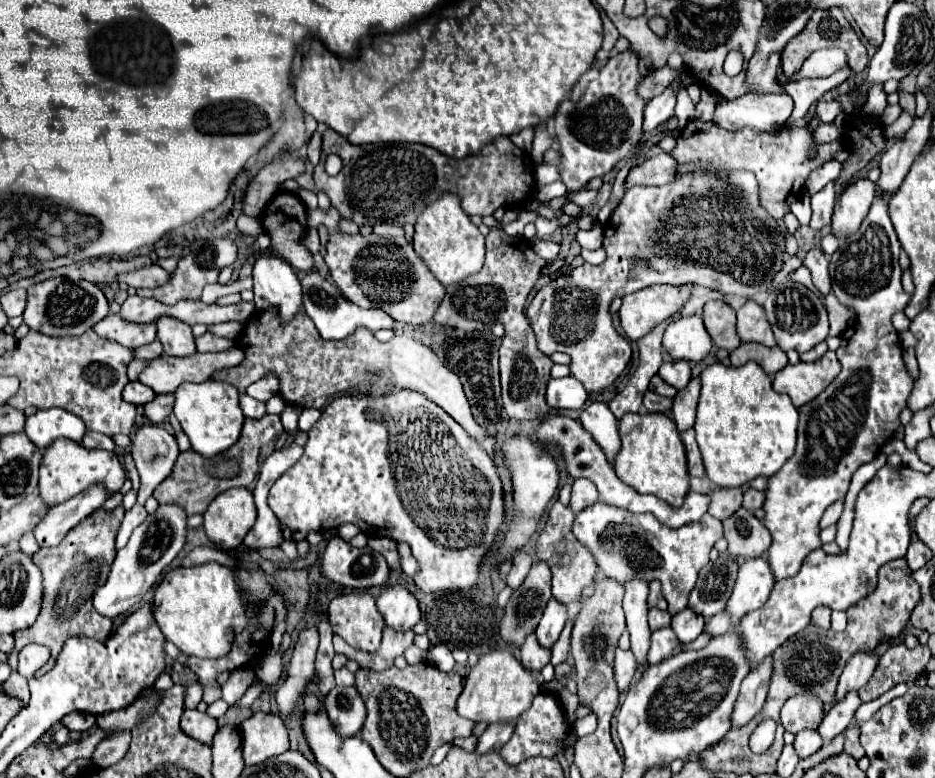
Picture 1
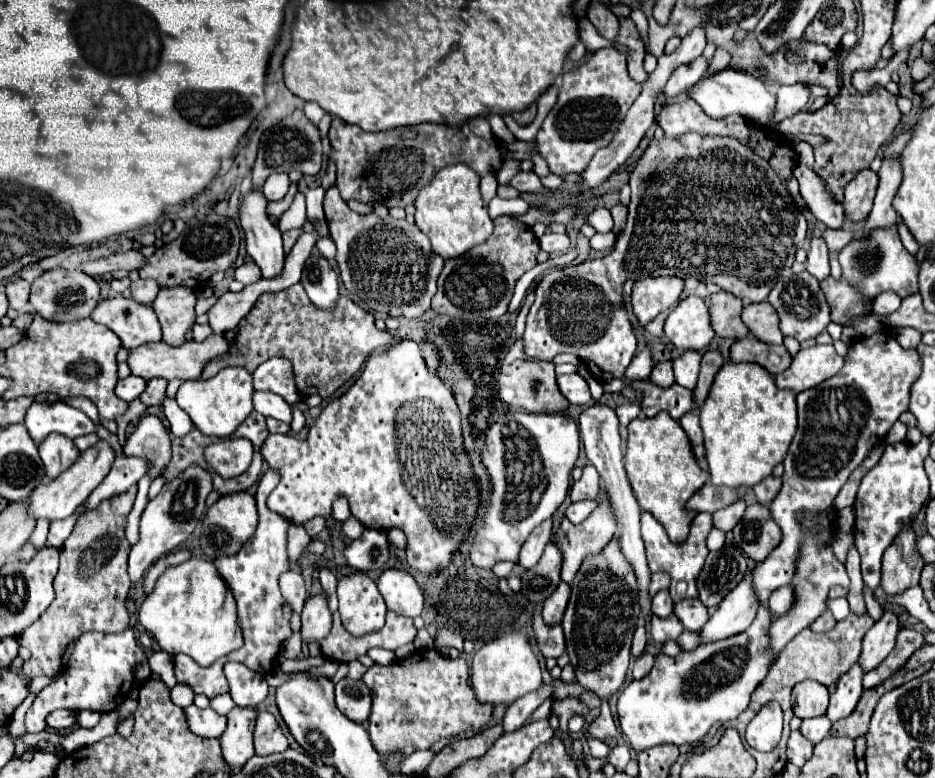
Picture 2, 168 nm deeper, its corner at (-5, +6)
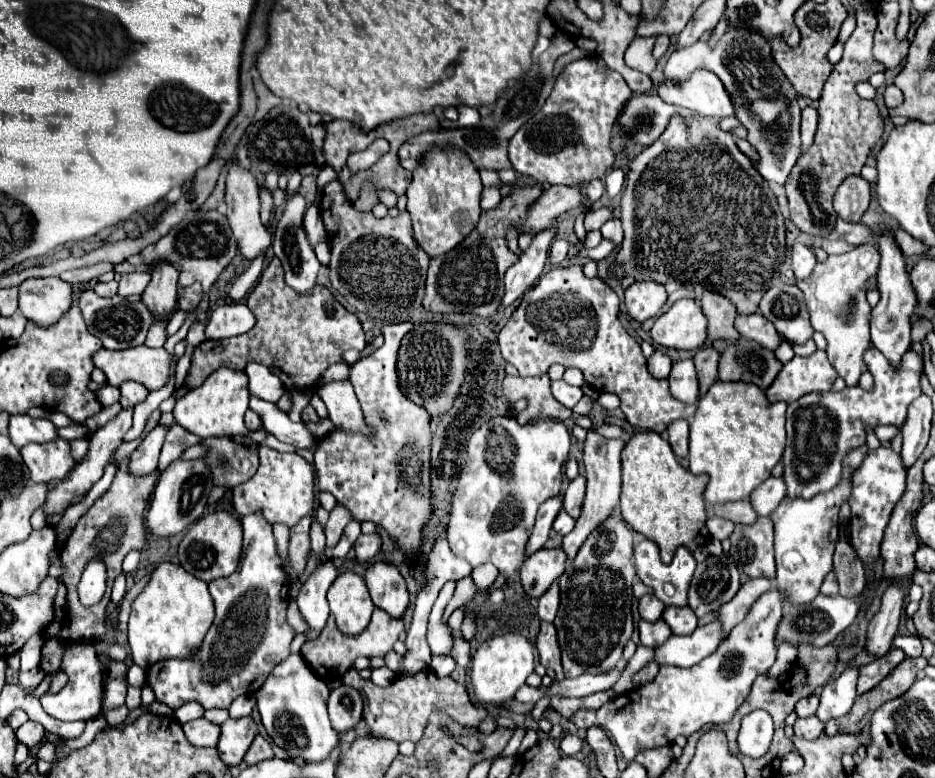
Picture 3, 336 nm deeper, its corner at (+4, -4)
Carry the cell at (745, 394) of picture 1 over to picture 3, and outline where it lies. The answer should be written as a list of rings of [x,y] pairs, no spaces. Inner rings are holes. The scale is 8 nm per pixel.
[[[716,381],[708,393],[700,399],[694,421],[690,423],[690,471],[694,475],[708,475],[710,481],[704,491],[704,499],[708,503],[726,503],[748,499],[752,489],[770,477],[772,467],[780,461],[787,441],[784,431],[787,403],[778,401],[770,403],[760,387],[744,381]]]

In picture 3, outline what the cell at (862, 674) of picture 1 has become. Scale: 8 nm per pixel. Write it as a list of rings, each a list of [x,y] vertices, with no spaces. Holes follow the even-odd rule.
[[[892,583],[882,595],[882,607],[872,617],[868,631],[866,631],[866,651],[870,657],[880,659],[892,649],[892,639],[898,631],[900,615],[904,607],[904,591]]]

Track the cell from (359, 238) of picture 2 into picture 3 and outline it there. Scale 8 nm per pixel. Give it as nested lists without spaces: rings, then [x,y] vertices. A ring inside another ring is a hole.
[[[338,181],[324,187],[320,217],[330,243],[330,283],[360,313],[386,323],[408,321],[422,305],[430,257],[418,247],[408,213],[376,219],[372,213],[358,213],[346,199]]]

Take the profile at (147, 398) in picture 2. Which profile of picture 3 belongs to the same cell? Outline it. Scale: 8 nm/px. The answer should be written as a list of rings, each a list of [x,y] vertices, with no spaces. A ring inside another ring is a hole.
[[[136,381],[122,383],[120,391],[122,391],[122,397],[120,397],[122,407],[136,407],[138,403],[142,403],[148,397],[148,389]]]

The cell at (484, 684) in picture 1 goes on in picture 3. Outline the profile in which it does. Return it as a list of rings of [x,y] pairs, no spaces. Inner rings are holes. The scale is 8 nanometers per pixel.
[[[504,633],[484,641],[470,663],[470,685],[474,697],[484,705],[502,705],[512,701],[516,691],[526,683],[528,675],[534,671],[534,647],[532,643],[518,633]]]

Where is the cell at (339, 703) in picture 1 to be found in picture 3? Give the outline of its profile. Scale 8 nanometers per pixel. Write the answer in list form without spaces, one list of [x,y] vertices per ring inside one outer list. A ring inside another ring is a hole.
[[[340,685],[338,689],[330,691],[328,713],[332,727],[338,733],[354,729],[362,721],[362,695],[354,687]]]

